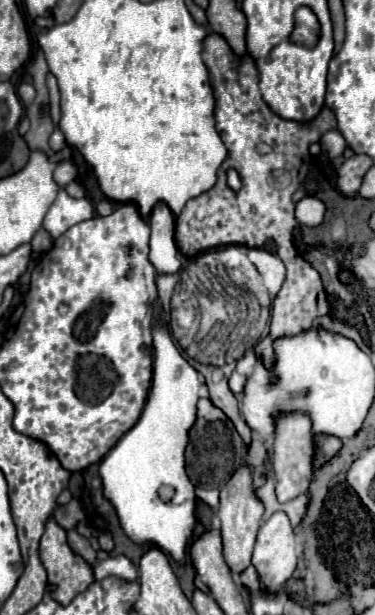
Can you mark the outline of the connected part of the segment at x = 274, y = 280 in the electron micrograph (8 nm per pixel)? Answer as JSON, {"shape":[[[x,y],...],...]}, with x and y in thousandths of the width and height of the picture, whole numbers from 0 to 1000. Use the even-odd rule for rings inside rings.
{"shape":[[[667,403],[661,407],[661,420],[667,426],[688,436],[688,442],[704,452],[704,465],[720,475],[720,485],[731,485],[741,478],[741,472],[752,468],[757,459],[757,429],[741,416],[699,407],[699,403]]]}

